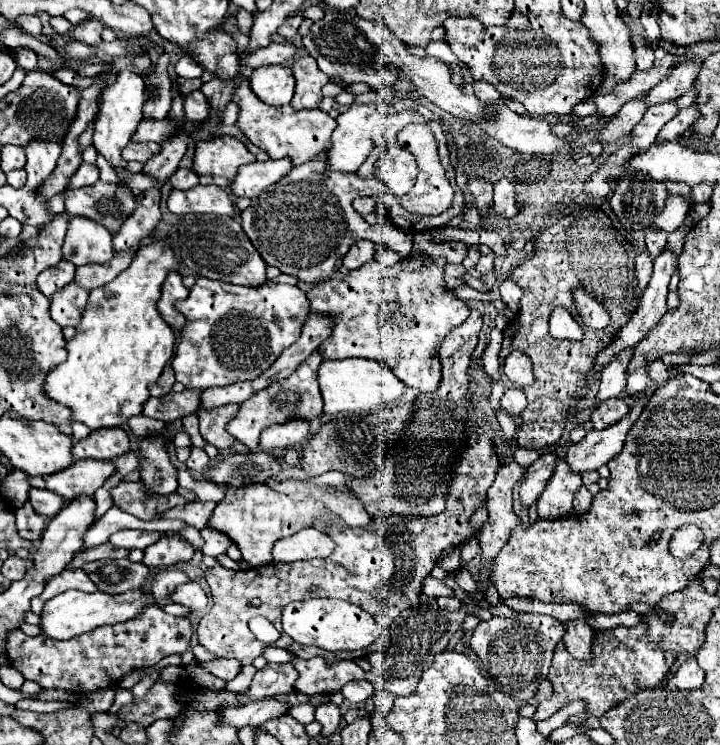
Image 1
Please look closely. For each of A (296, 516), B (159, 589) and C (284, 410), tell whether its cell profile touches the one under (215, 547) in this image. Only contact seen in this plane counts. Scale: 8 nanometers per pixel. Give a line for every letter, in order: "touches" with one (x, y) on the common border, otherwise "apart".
A: touches (221, 532)
B: apart
C: apart

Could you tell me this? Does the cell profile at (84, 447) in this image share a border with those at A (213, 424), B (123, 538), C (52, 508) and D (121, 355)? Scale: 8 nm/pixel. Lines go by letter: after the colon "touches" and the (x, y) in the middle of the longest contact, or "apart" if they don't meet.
A: apart
B: apart
C: apart
D: touches (108, 428)

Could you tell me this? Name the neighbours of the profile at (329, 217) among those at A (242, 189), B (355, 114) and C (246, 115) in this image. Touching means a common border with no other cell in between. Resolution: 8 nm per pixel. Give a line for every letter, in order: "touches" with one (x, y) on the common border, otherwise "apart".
A: touches (272, 184)
B: touches (335, 169)
C: touches (310, 160)

